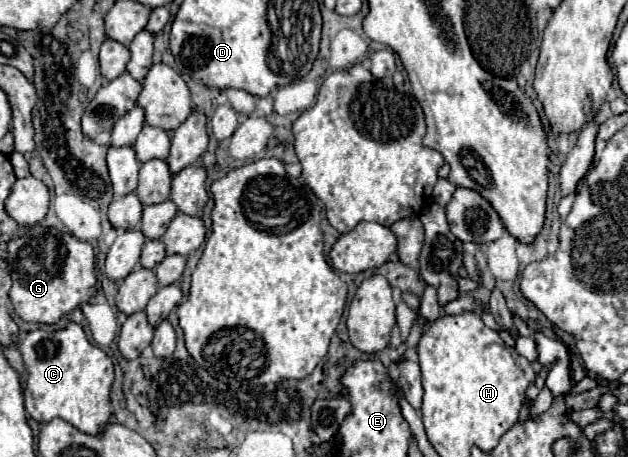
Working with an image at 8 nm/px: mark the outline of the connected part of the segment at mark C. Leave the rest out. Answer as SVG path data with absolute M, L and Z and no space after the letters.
M69 321L59 331L35 329L23 337L21 355L29 371L29 379L23 389L25 409L37 423L61 417L83 433L97 435L105 429L113 415L109 403L111 383L115 379L113 363L105 351L87 339L81 325Z

